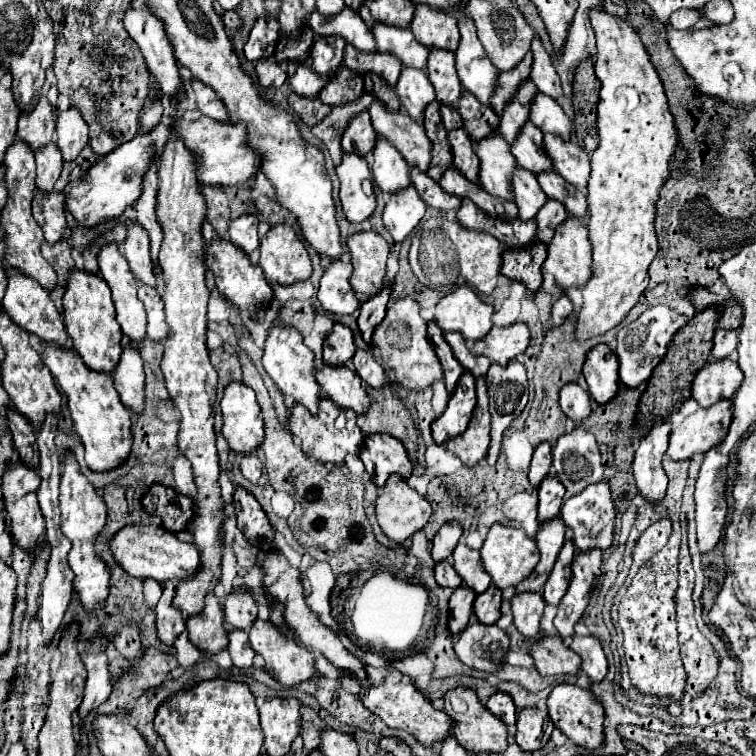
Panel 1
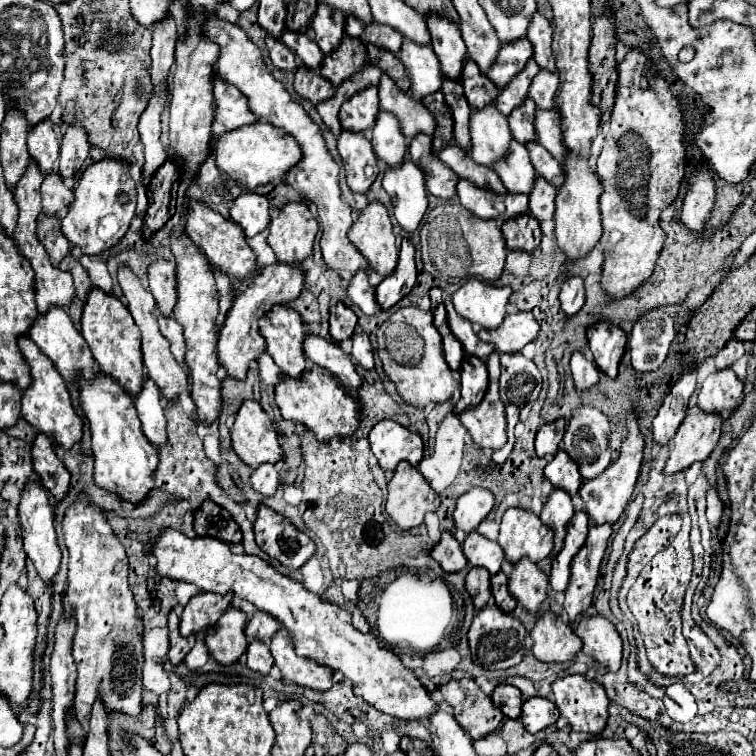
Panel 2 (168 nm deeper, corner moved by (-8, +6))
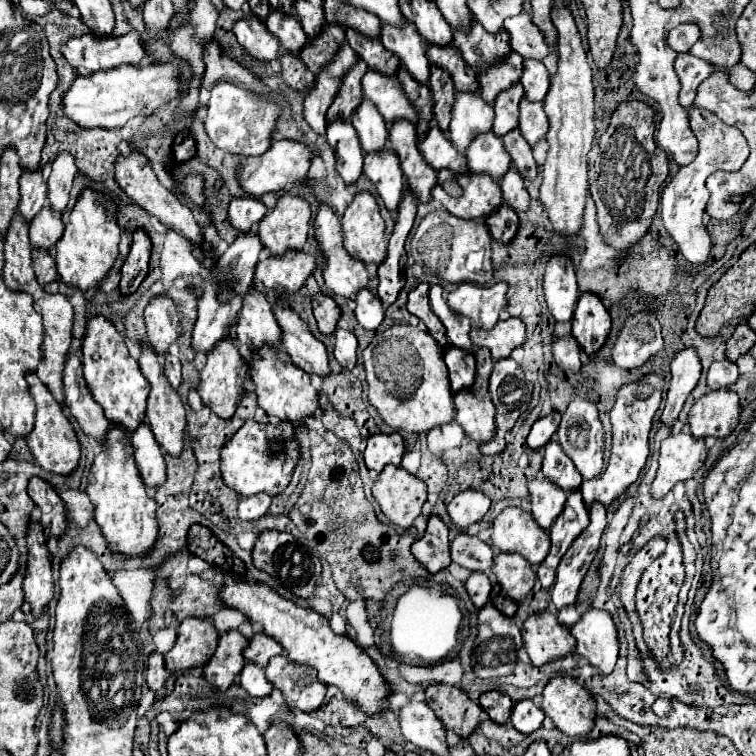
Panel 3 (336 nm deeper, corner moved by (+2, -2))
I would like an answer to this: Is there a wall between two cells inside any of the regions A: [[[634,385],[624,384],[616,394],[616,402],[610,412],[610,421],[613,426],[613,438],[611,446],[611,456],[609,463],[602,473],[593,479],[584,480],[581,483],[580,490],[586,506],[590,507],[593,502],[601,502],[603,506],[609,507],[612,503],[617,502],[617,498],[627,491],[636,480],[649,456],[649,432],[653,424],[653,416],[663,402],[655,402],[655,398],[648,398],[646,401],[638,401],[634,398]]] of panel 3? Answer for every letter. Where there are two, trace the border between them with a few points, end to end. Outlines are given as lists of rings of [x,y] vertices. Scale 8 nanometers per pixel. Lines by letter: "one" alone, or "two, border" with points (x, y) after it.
A: one

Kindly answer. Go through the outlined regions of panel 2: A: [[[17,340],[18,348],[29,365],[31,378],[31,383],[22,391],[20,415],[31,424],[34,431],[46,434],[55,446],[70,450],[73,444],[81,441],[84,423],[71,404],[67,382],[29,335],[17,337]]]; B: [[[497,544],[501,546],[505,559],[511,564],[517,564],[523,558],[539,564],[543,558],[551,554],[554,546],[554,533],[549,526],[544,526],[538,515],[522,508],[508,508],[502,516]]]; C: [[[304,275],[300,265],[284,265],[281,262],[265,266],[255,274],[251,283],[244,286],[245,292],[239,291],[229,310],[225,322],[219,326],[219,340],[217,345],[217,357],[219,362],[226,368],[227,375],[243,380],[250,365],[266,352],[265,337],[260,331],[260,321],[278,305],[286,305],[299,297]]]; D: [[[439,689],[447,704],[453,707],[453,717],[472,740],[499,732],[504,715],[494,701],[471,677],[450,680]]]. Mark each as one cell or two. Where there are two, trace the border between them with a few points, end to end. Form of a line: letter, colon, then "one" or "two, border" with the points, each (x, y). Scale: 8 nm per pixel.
A: one
B: one
C: one
D: one

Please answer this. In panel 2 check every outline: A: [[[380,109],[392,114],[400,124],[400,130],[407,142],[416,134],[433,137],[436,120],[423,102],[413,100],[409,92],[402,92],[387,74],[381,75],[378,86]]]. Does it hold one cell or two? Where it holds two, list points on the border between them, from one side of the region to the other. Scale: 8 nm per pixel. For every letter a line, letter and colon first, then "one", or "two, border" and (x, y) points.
A: one

